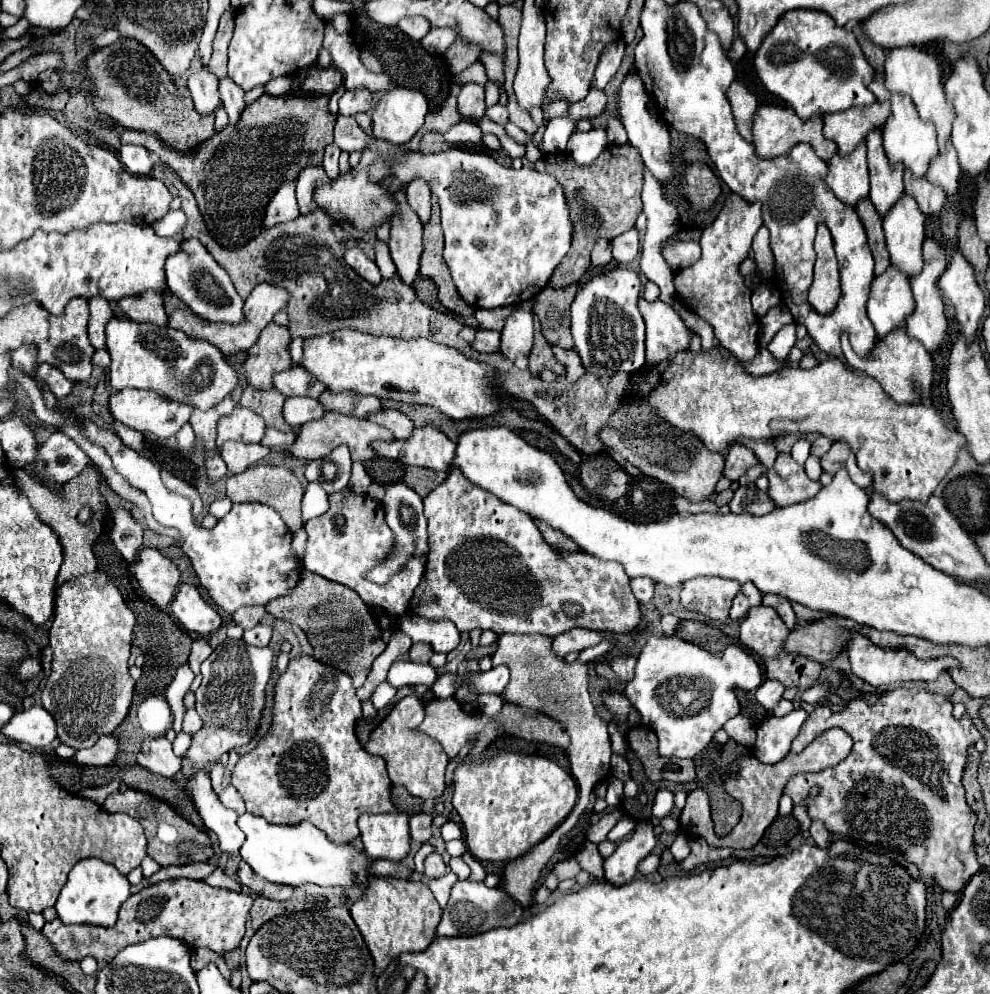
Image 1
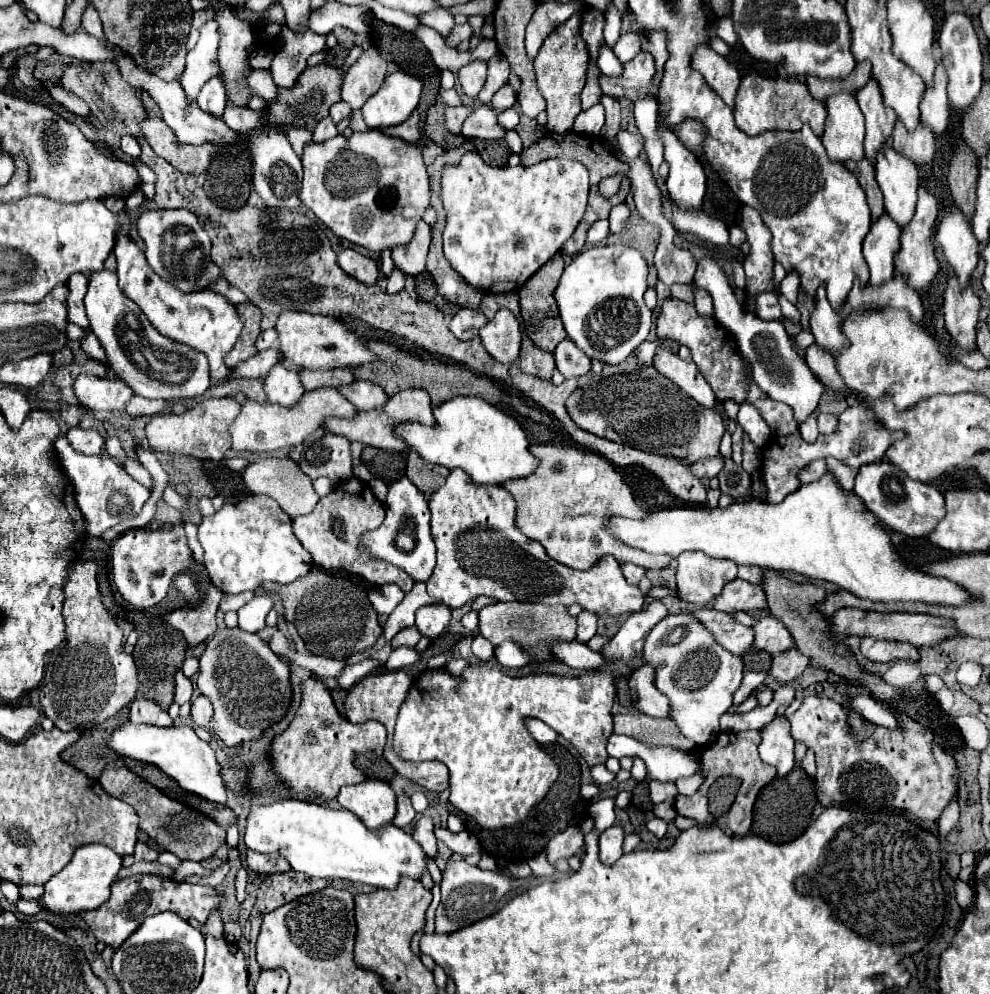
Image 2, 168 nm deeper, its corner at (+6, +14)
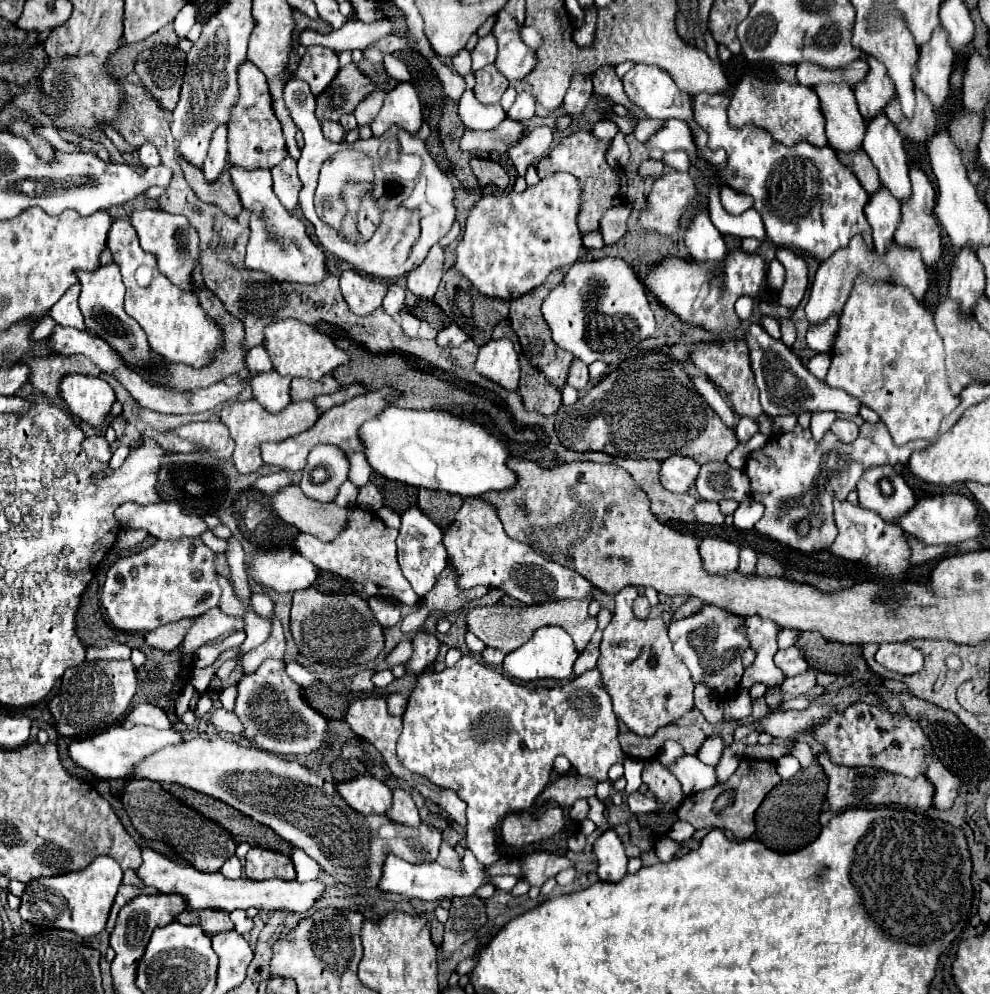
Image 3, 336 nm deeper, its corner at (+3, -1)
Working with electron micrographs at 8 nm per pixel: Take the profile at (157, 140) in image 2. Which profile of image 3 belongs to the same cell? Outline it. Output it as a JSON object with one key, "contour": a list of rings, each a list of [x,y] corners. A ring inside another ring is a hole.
{"contour":[[[177,160],[177,164],[183,170],[185,180],[189,182],[189,186],[193,188],[193,192],[197,194],[199,200],[203,202],[211,202],[217,204],[225,214],[229,214],[231,218],[235,218],[241,210],[241,202],[239,202],[239,194],[231,182],[231,176],[227,172],[223,172],[213,184],[209,184],[203,176],[203,172],[199,168],[193,168],[193,164],[189,164],[187,160]]]}

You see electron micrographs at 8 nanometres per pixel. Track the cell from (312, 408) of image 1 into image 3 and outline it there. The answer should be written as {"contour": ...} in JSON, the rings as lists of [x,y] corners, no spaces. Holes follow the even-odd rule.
{"contour":[[[263,372],[255,374],[251,380],[251,390],[255,400],[269,412],[281,412],[281,408],[287,408],[291,400],[289,396],[289,376],[281,376],[279,372]]]}

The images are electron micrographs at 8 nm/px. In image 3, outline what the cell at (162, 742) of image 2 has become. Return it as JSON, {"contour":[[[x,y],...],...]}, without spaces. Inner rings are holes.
{"contour":[[[111,726],[105,732],[85,738],[85,740],[73,740],[69,746],[69,756],[83,766],[85,770],[93,772],[95,776],[107,780],[107,778],[129,778],[133,776],[139,760],[145,760],[145,756],[151,756],[153,752],[161,750],[163,746],[169,744],[179,744],[185,740],[179,732],[175,730],[159,730],[159,728],[149,728],[149,726],[133,726],[133,728],[123,728],[123,726]]]}

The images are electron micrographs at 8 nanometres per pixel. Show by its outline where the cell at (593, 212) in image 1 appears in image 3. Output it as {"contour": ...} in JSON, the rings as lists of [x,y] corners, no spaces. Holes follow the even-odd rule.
{"contour":[[[577,130],[575,134],[563,138],[547,156],[543,156],[539,162],[537,162],[537,174],[539,178],[547,178],[555,172],[569,172],[569,174],[575,174],[581,184],[583,184],[583,194],[581,194],[581,212],[579,212],[579,230],[581,234],[589,234],[589,232],[595,232],[599,230],[599,224],[601,224],[601,216],[613,208],[615,204],[623,202],[625,200],[625,194],[627,194],[627,176],[625,172],[621,170],[613,170],[607,166],[605,162],[605,150],[607,150],[607,144],[605,142],[597,142],[589,130]]]}

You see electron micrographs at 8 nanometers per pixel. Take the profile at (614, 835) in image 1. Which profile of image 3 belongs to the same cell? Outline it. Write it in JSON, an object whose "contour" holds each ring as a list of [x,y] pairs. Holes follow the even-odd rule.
{"contour":[[[635,792],[633,796],[629,796],[629,810],[631,814],[639,814],[639,812],[653,812],[655,810],[655,798],[651,794],[641,794]]]}

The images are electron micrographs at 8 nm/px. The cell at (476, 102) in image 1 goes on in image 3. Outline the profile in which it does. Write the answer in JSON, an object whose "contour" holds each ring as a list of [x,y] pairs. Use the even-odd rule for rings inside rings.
{"contour":[[[489,64],[481,70],[477,70],[475,80],[477,80],[477,84],[475,84],[473,92],[481,104],[497,104],[509,86],[507,78],[497,72],[495,64]]]}

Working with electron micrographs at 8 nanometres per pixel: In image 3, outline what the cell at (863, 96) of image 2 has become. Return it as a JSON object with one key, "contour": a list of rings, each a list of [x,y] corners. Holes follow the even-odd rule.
{"contour":[[[867,58],[869,62],[869,76],[857,84],[855,96],[859,104],[861,116],[869,122],[879,114],[885,114],[887,104],[895,98],[893,82],[885,74],[885,66],[877,62],[875,58]]]}

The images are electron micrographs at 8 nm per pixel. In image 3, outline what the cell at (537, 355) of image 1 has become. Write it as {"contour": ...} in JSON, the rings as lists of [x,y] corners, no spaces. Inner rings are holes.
{"contour":[[[529,362],[521,364],[521,380],[519,380],[519,390],[523,398],[525,408],[535,410],[539,414],[555,414],[557,408],[561,406],[561,392],[545,380],[537,368],[533,368]]]}

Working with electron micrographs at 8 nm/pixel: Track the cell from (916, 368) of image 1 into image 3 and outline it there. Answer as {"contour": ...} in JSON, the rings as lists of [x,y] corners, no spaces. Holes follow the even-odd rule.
{"contour":[[[855,236],[847,248],[833,252],[833,256],[829,256],[829,260],[821,262],[817,276],[813,280],[813,286],[811,286],[809,302],[805,306],[805,316],[807,316],[809,324],[817,326],[817,324],[825,322],[829,318],[829,314],[839,314],[859,276],[901,284],[901,286],[909,288],[909,292],[913,292],[913,298],[917,298],[917,300],[925,298],[925,290],[929,286],[929,272],[927,272],[923,260],[921,260],[921,254],[917,250],[907,250],[893,242],[889,252],[883,258],[879,258],[875,252],[869,252],[865,248],[861,236]]]}

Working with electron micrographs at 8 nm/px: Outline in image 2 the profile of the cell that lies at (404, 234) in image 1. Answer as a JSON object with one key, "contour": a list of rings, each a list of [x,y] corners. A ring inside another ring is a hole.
{"contour":[[[420,221],[414,241],[406,247],[398,247],[392,251],[392,261],[394,261],[396,269],[400,269],[402,273],[406,273],[410,277],[420,275],[426,269],[426,255],[428,255],[430,239],[432,239],[432,227],[426,225],[424,221]]]}

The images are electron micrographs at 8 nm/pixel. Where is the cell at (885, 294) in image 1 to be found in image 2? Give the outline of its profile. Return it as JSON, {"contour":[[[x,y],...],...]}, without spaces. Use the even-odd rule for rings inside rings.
{"contour":[[[888,213],[872,221],[864,239],[864,257],[870,267],[870,283],[882,285],[894,275],[894,255],[898,251],[900,227]]]}

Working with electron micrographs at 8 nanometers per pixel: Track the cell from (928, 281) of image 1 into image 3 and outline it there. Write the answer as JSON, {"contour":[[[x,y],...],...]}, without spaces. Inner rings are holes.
{"contour":[[[911,166],[909,176],[911,176],[911,186],[913,186],[913,196],[909,202],[901,206],[901,224],[895,232],[895,242],[905,248],[917,248],[921,252],[921,258],[925,258],[925,266],[933,268],[941,260],[941,252],[943,252],[941,250],[941,228],[933,216],[935,190],[931,182],[927,180],[927,176],[917,166]]]}

